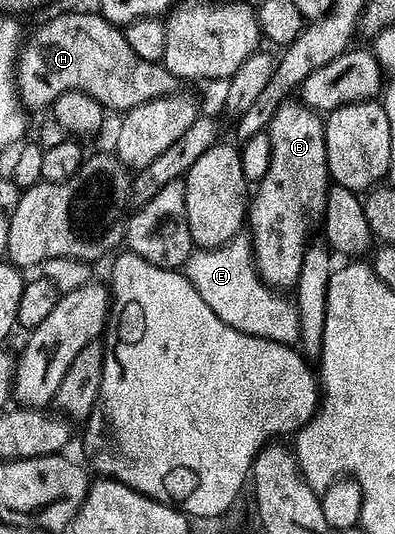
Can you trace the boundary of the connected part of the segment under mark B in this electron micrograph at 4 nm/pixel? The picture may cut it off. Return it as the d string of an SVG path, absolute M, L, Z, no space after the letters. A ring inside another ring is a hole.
M288 99L280 105L266 128L270 139L270 167L262 179L255 182L254 192L248 203L246 229L252 242L252 259L256 274L277 291L288 291L296 284L302 268L304 252L309 247L308 213L323 214L326 195L330 188L324 117L314 109L307 109L299 100Z

